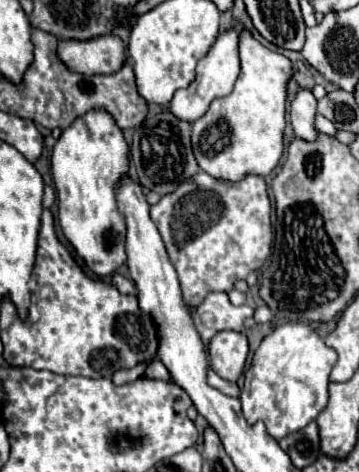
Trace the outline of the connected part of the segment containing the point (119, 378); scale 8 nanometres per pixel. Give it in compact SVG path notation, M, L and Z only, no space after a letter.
M143 363L143 365L137 365L135 369L121 369L121 371L117 371L115 375L113 375L113 383L115 385L123 385L123 383L131 383L131 381L135 381L135 379L139 379L141 375L143 375L143 369L145 369L147 365Z

